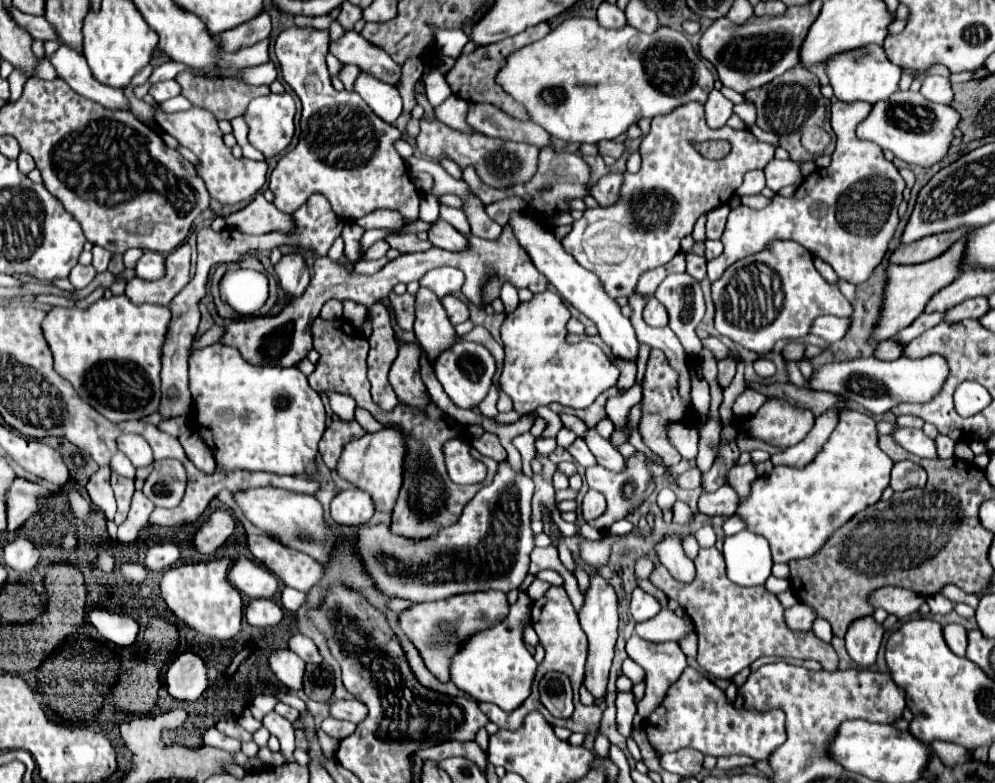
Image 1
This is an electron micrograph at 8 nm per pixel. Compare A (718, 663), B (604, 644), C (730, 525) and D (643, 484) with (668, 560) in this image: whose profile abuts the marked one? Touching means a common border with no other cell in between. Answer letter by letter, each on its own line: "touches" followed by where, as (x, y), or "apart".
A: touches (679, 579)
B: apart
C: apart
D: apart

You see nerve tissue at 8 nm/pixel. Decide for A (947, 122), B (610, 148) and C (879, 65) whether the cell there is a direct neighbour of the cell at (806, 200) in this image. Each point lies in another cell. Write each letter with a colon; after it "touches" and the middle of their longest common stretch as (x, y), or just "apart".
A: touches (867, 140)
B: apart
C: touches (855, 101)

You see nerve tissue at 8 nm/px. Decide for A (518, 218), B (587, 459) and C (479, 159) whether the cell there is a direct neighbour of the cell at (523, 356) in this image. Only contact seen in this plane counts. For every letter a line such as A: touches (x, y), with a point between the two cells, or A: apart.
A: touches (561, 297)
B: apart
C: apart

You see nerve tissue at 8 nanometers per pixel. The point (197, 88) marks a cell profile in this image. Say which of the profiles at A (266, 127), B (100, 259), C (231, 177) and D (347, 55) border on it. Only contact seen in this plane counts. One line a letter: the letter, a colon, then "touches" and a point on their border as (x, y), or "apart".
A: touches (252, 100)
B: apart
C: touches (208, 111)
D: apart

